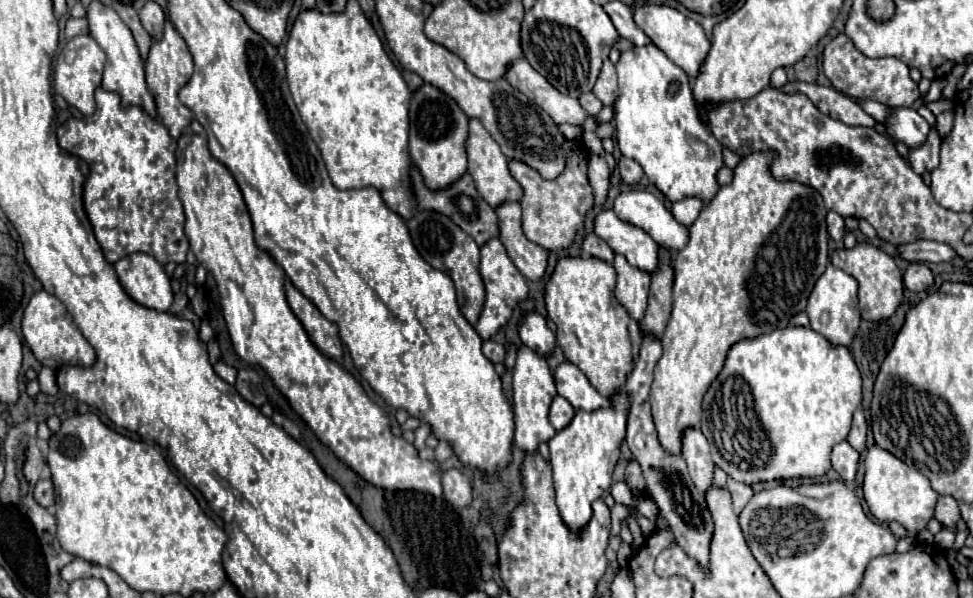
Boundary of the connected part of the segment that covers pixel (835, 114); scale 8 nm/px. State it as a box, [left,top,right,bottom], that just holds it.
[778,81,874,127]

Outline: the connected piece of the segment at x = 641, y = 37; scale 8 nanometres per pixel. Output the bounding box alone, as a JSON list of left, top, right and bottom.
[602,1,650,45]

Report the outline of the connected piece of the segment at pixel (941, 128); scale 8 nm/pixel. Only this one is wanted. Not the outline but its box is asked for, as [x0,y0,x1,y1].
[936,111,954,137]

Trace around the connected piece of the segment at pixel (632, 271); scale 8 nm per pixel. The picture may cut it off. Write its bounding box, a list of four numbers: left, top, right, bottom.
[614,255,650,321]

